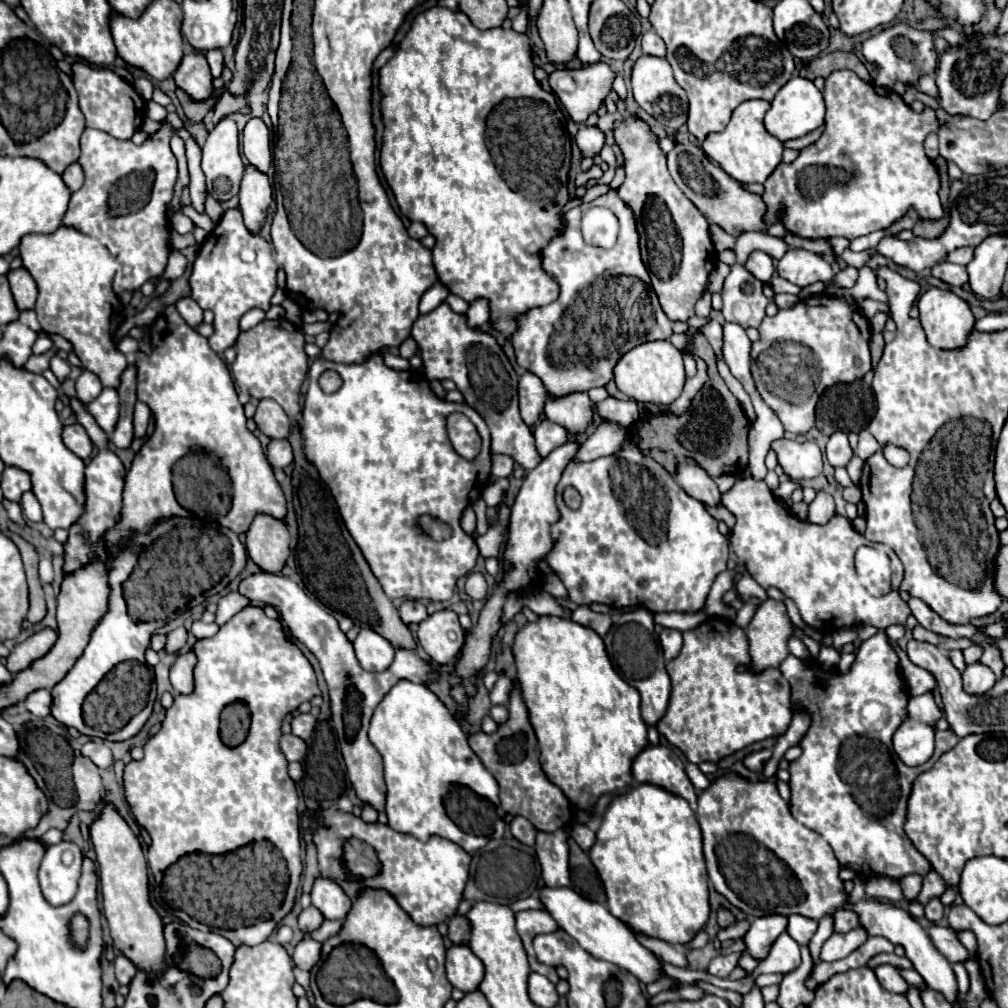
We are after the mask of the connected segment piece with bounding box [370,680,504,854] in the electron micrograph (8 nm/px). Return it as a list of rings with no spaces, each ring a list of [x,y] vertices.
[[[398,680],[374,710],[370,742],[376,746],[384,762],[384,780],[388,786],[386,814],[388,824],[396,832],[410,834],[422,842],[428,842],[428,838],[436,834],[460,844],[470,854],[480,850],[488,840],[502,838],[502,818],[494,818],[492,830],[488,834],[466,834],[444,812],[442,796],[452,784],[464,784],[478,796],[490,800],[502,816],[496,780],[492,780],[492,774],[470,750],[468,736],[462,732],[452,712],[428,686],[414,684],[410,680]]]

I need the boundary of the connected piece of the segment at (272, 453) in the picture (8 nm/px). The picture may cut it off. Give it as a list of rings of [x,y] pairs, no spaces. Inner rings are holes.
[[[270,440],[266,456],[272,468],[286,468],[292,462],[292,446],[288,440]]]

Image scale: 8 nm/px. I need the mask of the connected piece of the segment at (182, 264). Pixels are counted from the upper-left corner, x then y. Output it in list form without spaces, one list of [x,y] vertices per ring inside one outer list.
[[[172,250],[168,266],[166,266],[166,272],[162,274],[162,278],[176,280],[176,278],[180,278],[184,274],[184,270],[186,270],[186,256],[180,250]]]

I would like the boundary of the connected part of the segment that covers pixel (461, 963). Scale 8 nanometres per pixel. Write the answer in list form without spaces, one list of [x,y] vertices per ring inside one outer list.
[[[454,944],[446,950],[446,976],[454,988],[472,992],[484,978],[484,964],[466,944]]]

